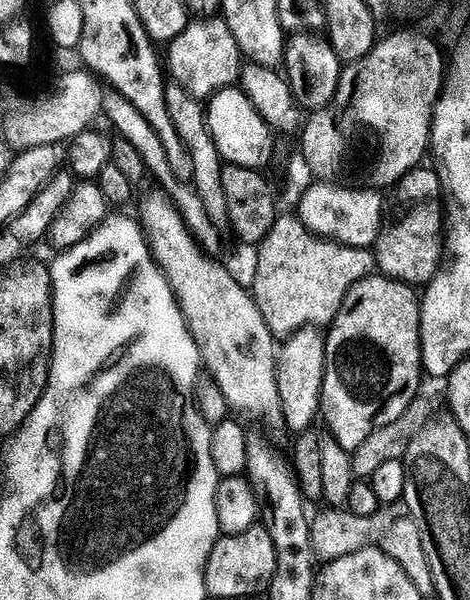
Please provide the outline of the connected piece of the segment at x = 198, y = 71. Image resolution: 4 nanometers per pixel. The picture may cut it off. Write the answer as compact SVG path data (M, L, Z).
M224 18L194 19L185 27L183 34L168 45L167 51L169 64L173 67L172 75L202 102L225 88L234 87L242 79L243 53Z

